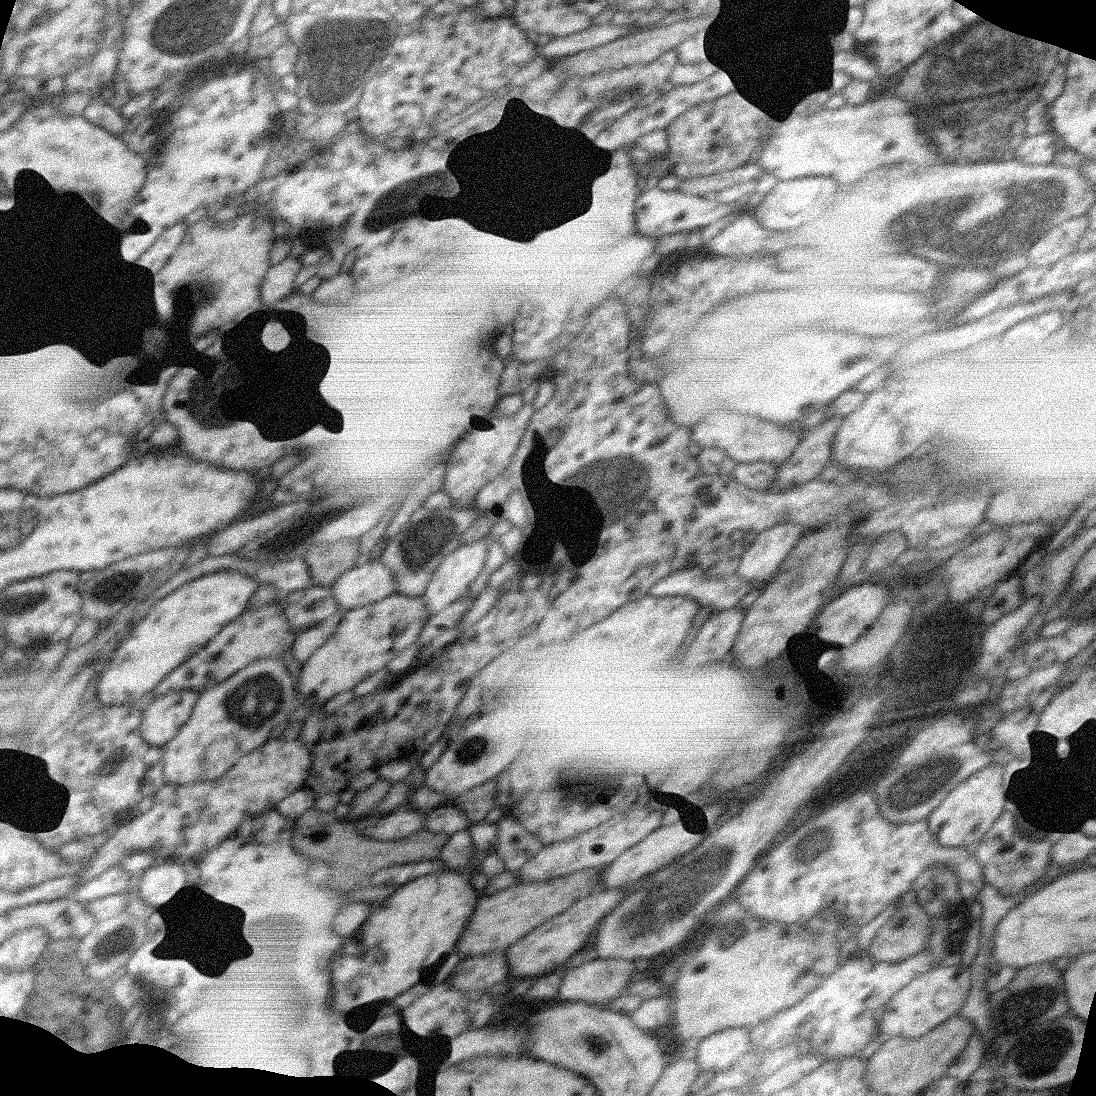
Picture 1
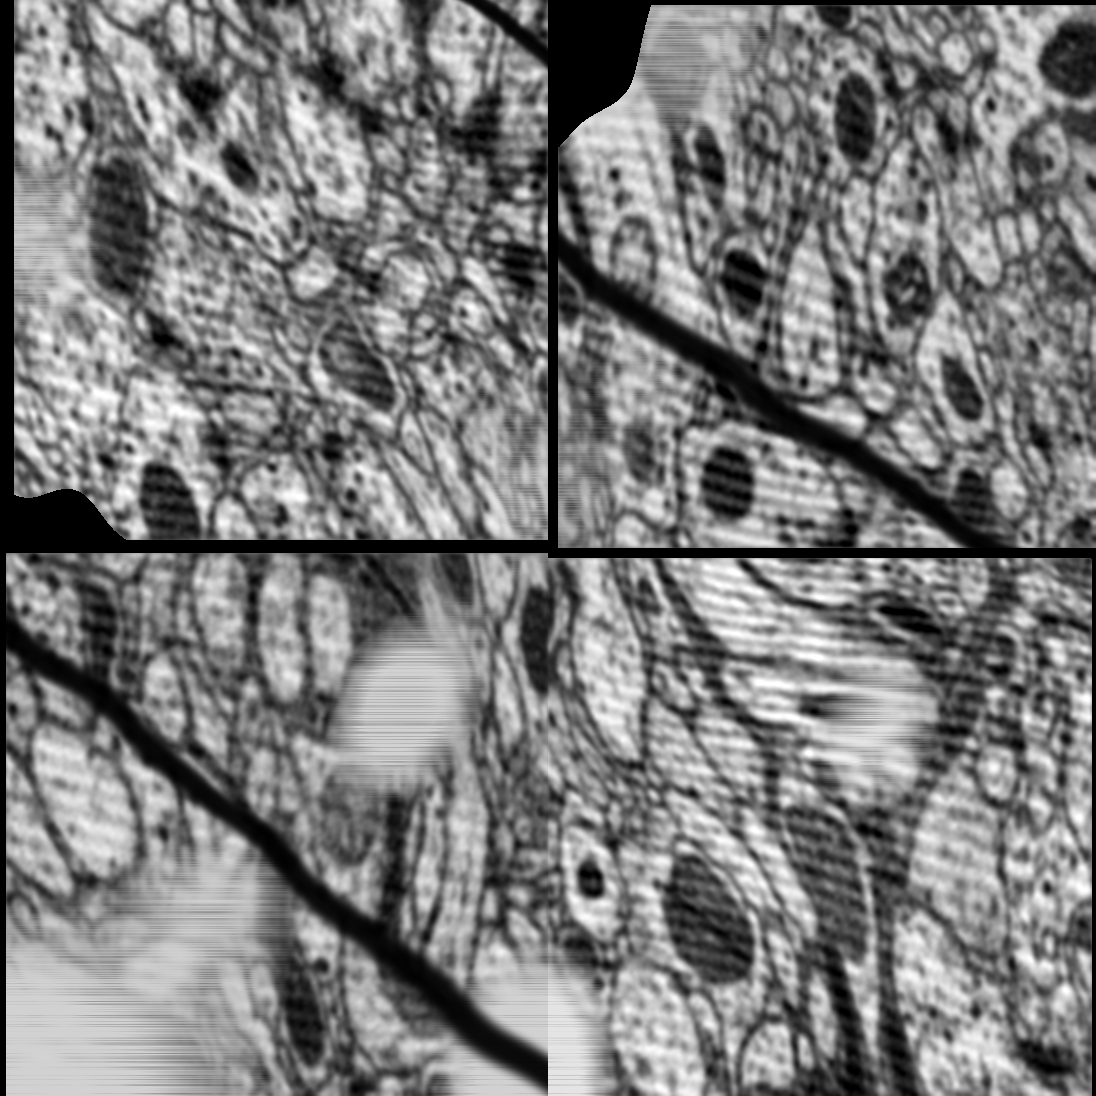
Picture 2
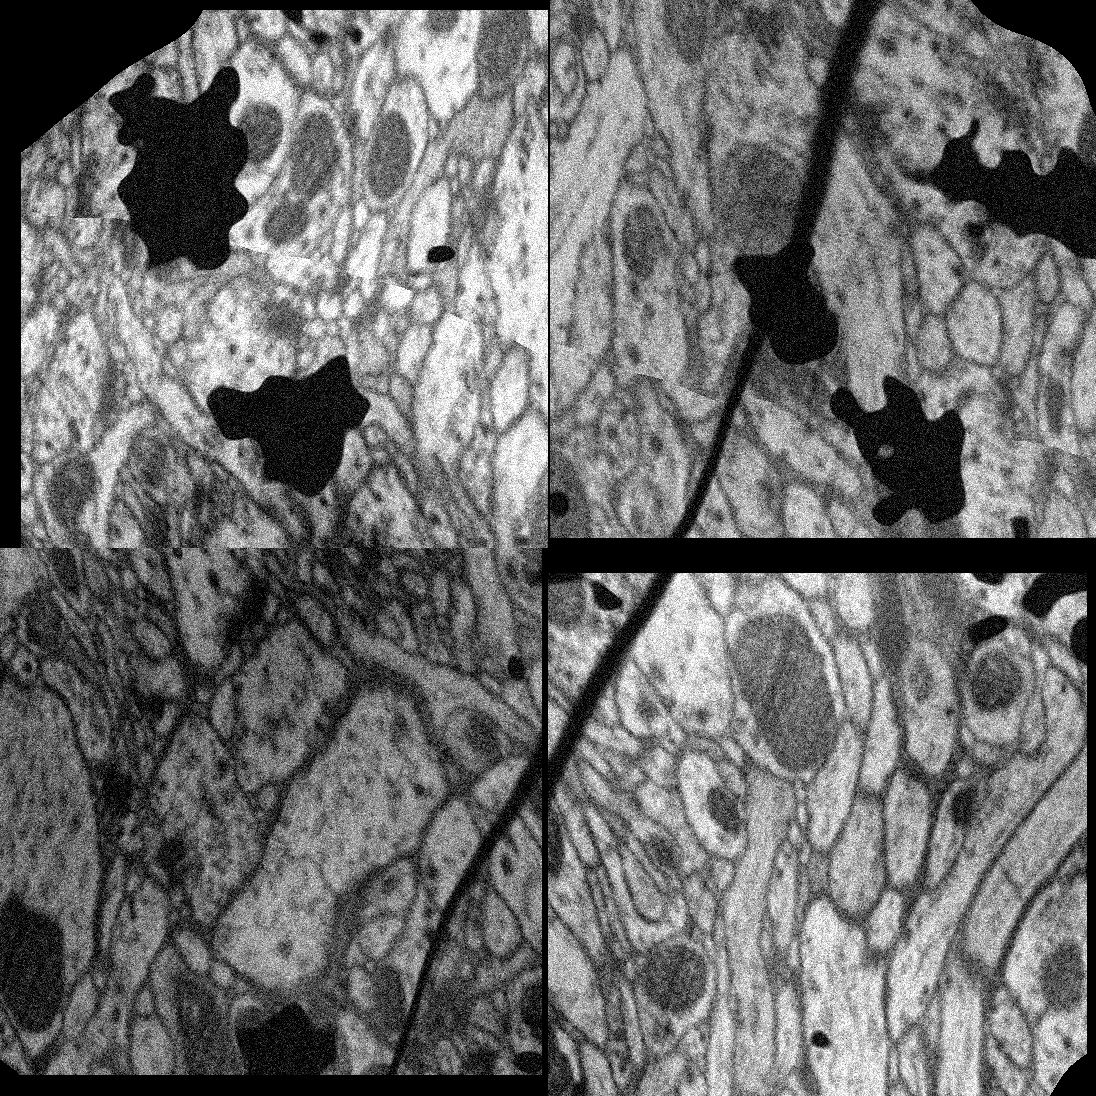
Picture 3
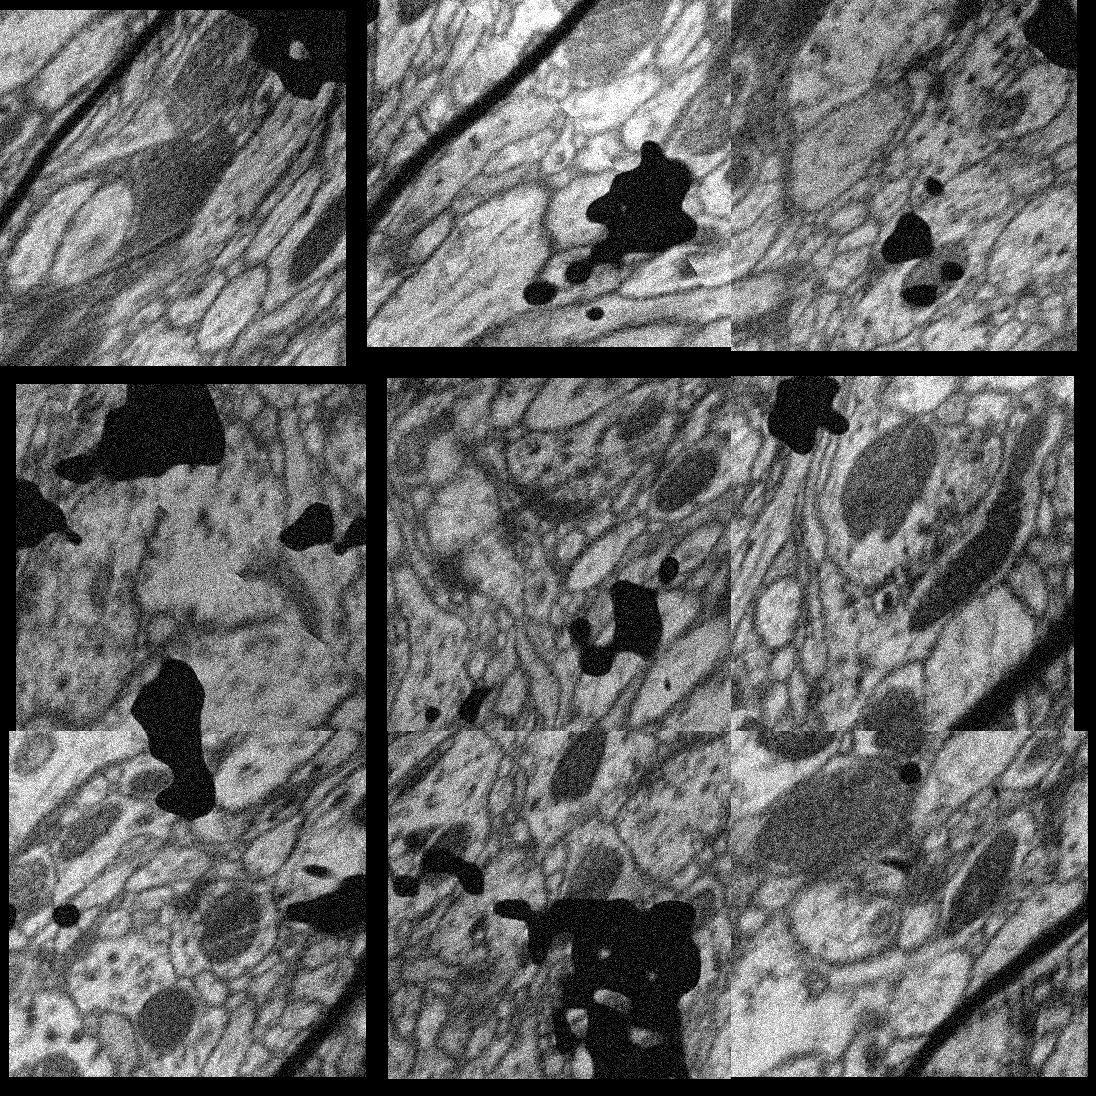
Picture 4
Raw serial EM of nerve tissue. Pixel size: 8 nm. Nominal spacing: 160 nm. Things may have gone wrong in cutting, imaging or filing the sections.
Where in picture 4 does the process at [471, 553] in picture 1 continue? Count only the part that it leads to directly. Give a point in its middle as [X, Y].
[777, 610]

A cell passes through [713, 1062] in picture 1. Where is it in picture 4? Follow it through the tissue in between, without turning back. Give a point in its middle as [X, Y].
[844, 220]

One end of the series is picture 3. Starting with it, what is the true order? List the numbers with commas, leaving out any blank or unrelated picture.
3, 4, 2, 1

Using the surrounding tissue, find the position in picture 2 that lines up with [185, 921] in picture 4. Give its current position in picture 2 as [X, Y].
[822, 102]

